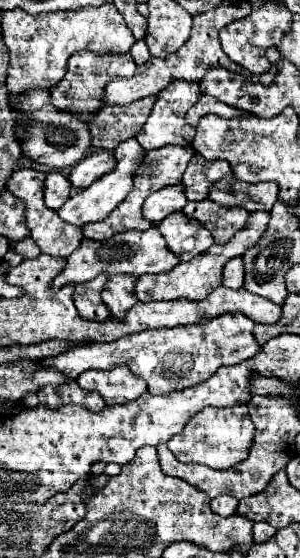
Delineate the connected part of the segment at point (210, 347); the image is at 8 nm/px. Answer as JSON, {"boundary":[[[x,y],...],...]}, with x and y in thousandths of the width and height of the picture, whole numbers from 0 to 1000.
{"boundary":[[[737,563],[690,581],[630,581],[617,588],[543,588],[463,599],[410,602],[403,609],[363,616],[270,616],[230,624],[177,642],[150,642],[130,652],[143,659],[177,659],[223,677],[257,677],[283,663],[350,663],[390,652],[417,652],[437,667],[497,688],[497,703],[550,706],[577,699],[617,699],[683,685],[723,659],[797,652],[843,642],[870,624],[843,609],[843,573],[817,563]]]}

